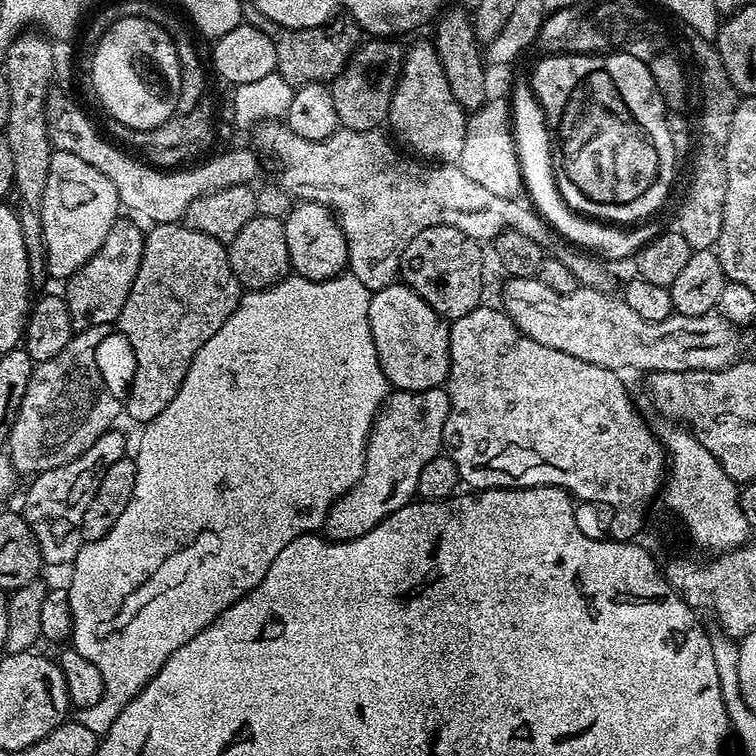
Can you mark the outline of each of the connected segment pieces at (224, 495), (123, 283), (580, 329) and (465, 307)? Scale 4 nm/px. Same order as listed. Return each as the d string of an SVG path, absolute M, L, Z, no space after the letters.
M292 274L270 288L245 291L234 314L222 322L222 330L218 330L218 334L214 334L214 338L210 338L210 342L206 342L190 362L190 370L178 394L170 398L166 410L143 425L140 449L134 453L134 494L126 510L122 510L122 518L114 522L112 529L102 538L87 541L81 547L70 568L72 581L66 584L72 615L70 644L76 647L73 648L75 655L93 664L98 674L102 674L104 683L102 698L91 706L81 707L84 709L78 716L78 722L86 726L86 730L97 734L107 732L113 718L148 685L158 670L162 670L170 654L186 646L190 638L211 626L231 604L254 590L254 586L266 578L266 570L270 570L274 558L278 558L294 538L323 529L324 519L333 504L362 478L368 435L372 432L377 412L390 395L390 385L374 346L374 334L370 334L371 301L372 293L350 274L341 274L332 280L307 280Z
M117 222L110 230L106 242L98 250L98 254L94 254L90 262L86 262L72 276L67 277L66 299L72 326L76 332L103 324L115 325L122 314L122 306L126 306L130 286L134 286L134 278L142 262L145 233L139 232L132 224L124 223Z
M514 276L505 279L503 311L516 324L516 329L525 332L534 342L542 342L542 346L550 346L550 350L562 350L562 354L570 354L574 358L582 358L582 362L590 362L594 366L609 368L611 372L623 373L624 368L633 368L636 372L651 374L654 372L693 372L706 370L717 372L737 363L741 359L740 351L744 344L740 341L737 329L731 322L719 314L707 316L666 317L662 322L646 322L646 318L638 318L630 306L622 298L616 300L607 296L596 286L577 286L574 294L554 294L550 286L542 286L542 282L530 276Z
M430 226L422 230L422 234L417 234L410 241L410 246L406 246L400 263L399 279L414 289L445 321L457 320L462 318L462 314L470 314L470 310L481 307L483 301L480 299L484 296L484 256L480 253L480 248L477 241L462 234L462 230L454 230L454 226Z

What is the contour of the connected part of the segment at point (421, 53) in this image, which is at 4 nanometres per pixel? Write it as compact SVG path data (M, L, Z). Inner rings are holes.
M435 43L416 44L405 51L404 65L400 67L400 78L392 95L387 123L392 124L393 130L413 148L411 151L417 157L441 164L456 164L459 161L462 142L466 142L468 121L454 94L450 94Z

